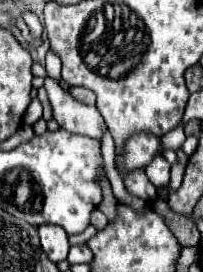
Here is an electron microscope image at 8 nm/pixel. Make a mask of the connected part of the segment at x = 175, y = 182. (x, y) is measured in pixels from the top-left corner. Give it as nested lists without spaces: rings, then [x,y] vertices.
[[[174,162],[172,164],[172,182],[170,182],[170,190],[166,192],[166,194],[170,194],[170,192],[174,192],[174,190],[178,190],[180,188],[180,184],[182,184],[182,176],[184,176],[184,164],[182,162]]]

